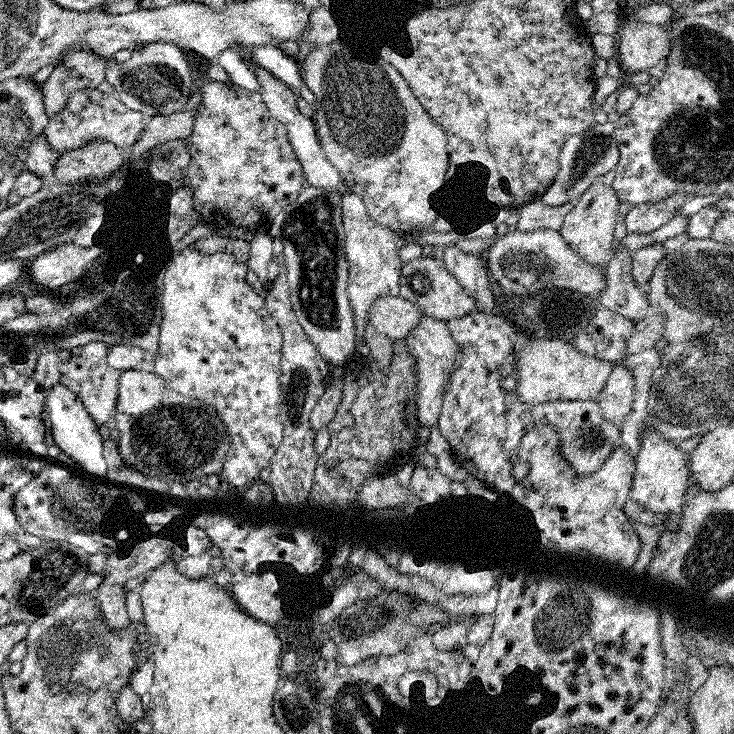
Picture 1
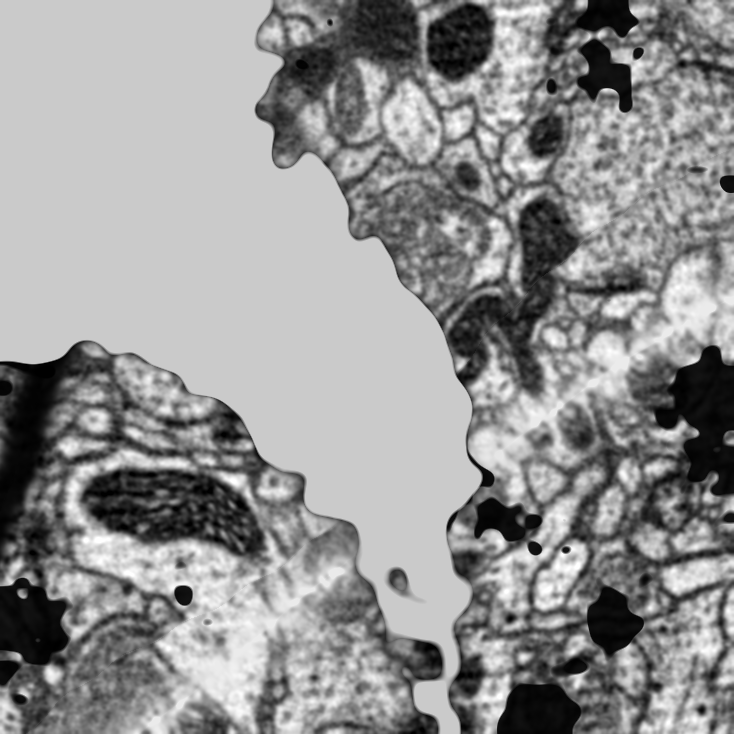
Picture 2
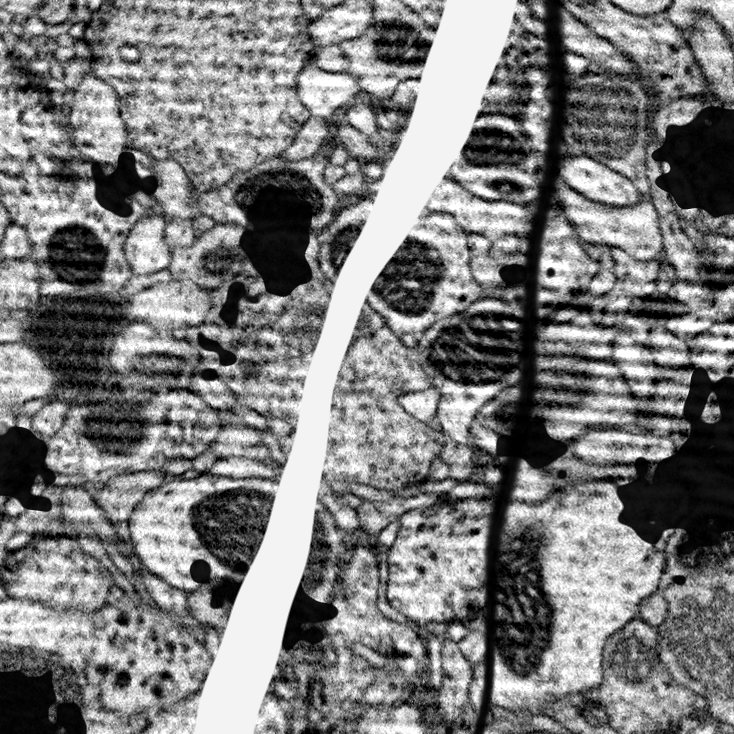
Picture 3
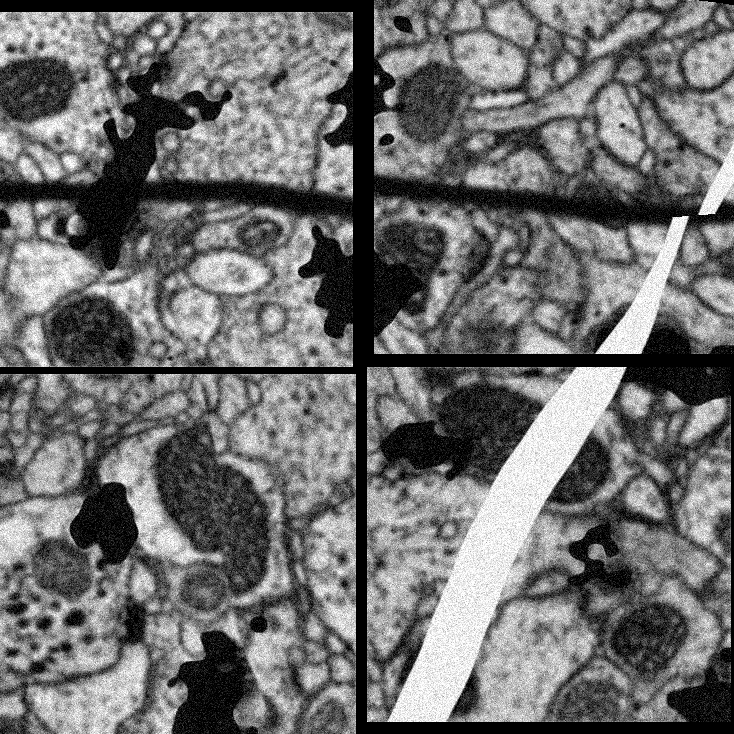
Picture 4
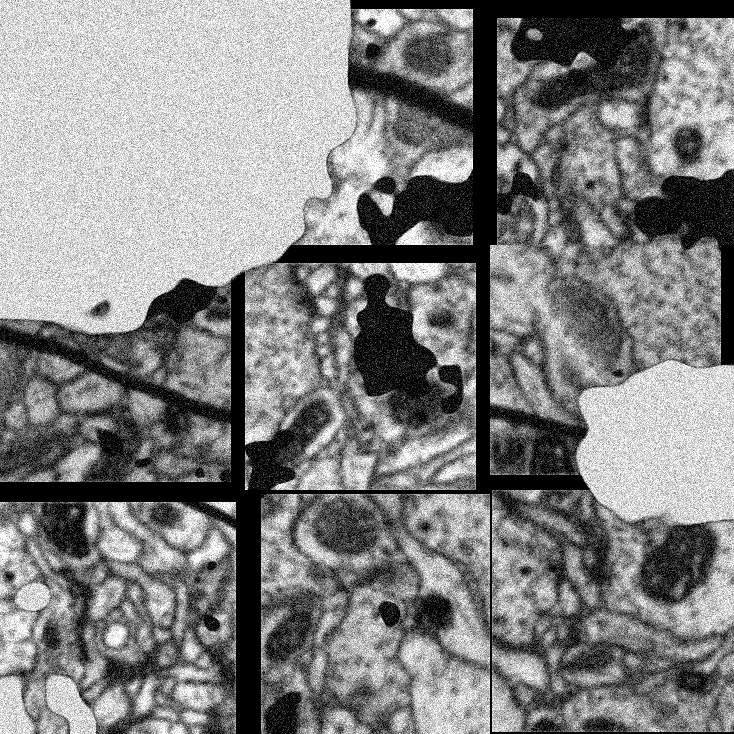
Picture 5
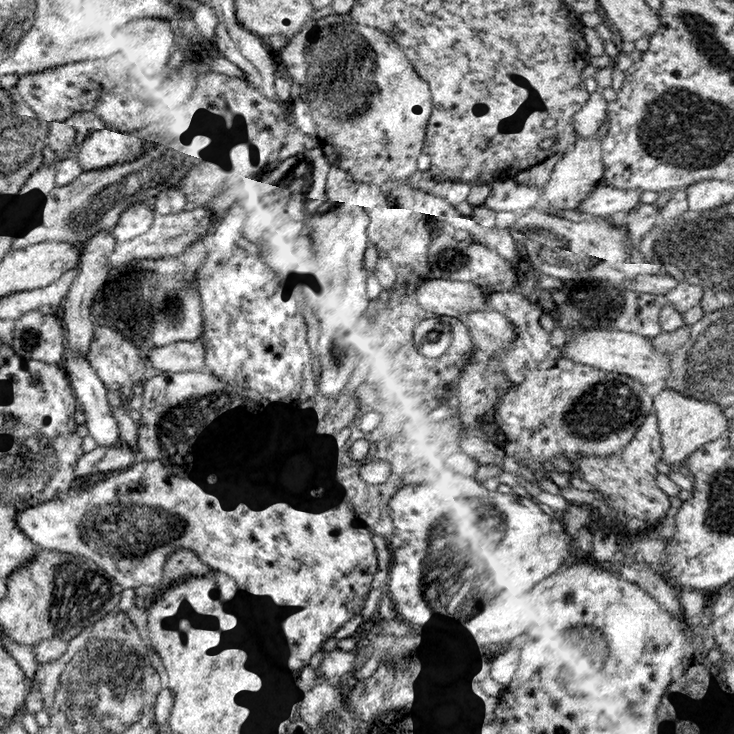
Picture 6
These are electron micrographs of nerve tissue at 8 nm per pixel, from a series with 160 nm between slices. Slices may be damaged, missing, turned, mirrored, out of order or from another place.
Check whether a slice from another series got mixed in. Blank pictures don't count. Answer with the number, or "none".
none

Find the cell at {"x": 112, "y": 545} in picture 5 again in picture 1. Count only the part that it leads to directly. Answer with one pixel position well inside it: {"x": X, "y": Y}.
{"x": 394, "y": 318}

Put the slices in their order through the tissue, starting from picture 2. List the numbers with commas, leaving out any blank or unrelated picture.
2, 3, 4, 6, 1, 5

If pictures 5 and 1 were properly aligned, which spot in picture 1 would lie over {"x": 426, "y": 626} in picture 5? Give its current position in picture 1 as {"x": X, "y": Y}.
{"x": 164, "y": 590}

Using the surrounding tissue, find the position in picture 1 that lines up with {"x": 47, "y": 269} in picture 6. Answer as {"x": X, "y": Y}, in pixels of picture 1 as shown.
{"x": 20, "y": 271}

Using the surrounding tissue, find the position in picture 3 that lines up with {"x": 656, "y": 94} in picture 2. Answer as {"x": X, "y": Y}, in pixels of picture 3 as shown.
{"x": 120, "y": 65}

